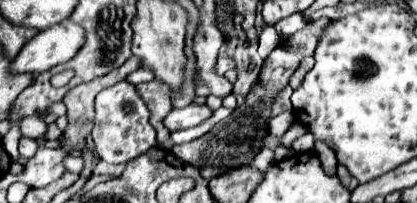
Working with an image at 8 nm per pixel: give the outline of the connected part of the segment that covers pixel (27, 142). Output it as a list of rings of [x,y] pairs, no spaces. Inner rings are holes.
[[[21,139],[21,143],[19,143],[19,155],[21,155],[23,161],[27,161],[29,157],[33,157],[33,153],[37,149],[39,149],[39,145],[33,139]]]

